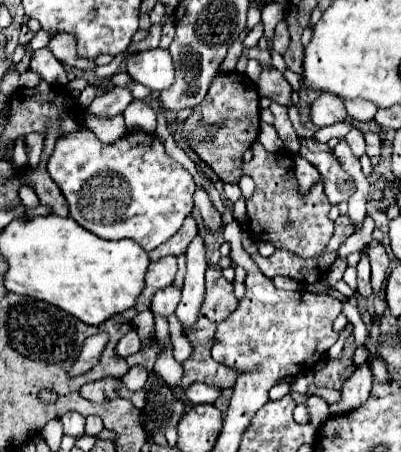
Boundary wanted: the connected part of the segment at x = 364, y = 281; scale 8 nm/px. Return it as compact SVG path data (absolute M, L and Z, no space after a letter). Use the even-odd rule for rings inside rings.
M362 256L360 264L358 264L358 294L368 298L372 294L372 288L370 288L370 262L368 262L368 256Z

